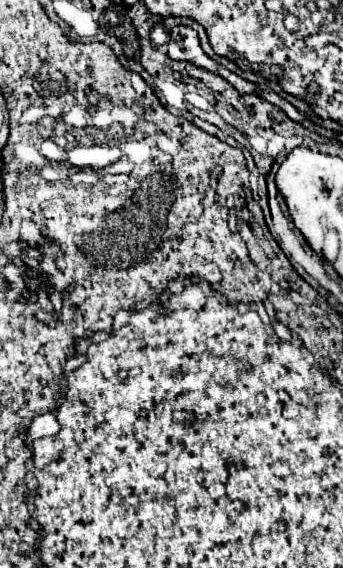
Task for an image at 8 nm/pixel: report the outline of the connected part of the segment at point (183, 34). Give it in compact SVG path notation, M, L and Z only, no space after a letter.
M174 26L170 30L172 38L168 42L168 56L172 60L184 60L184 62L190 62L194 66L200 66L200 68L206 68L214 74L220 74L224 80L228 80L234 88L238 88L240 92L260 92L258 90L258 84L254 82L248 82L248 80L242 80L238 78L236 74L232 74L230 70L226 70L224 66L220 66L216 60L212 60L200 46L200 40L198 40L198 32L188 28L188 26Z

